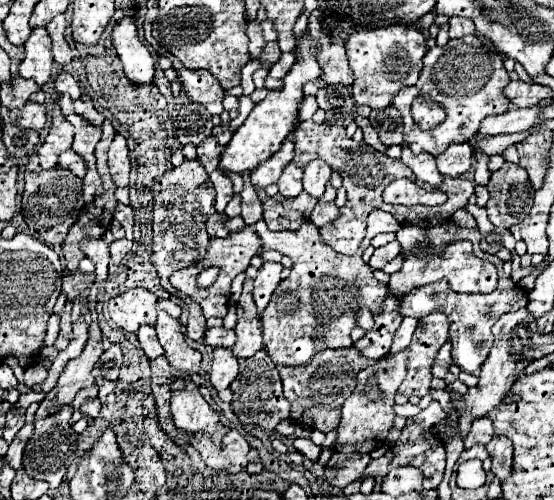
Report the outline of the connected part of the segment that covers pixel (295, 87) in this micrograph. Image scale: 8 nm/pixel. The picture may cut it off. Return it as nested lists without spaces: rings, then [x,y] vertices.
[[[308,34],[302,40],[298,40],[298,50],[300,50],[298,62],[286,74],[284,88],[276,90],[276,92],[268,92],[268,96],[254,106],[254,110],[244,120],[244,124],[234,132],[230,144],[224,146],[222,160],[220,160],[220,170],[224,174],[230,174],[230,172],[234,172],[234,174],[252,172],[252,168],[256,168],[256,164],[268,160],[274,152],[278,152],[278,148],[284,142],[284,138],[288,136],[288,132],[292,132],[296,128],[298,106],[300,106],[300,102],[304,98],[302,86],[306,82],[310,82],[310,80],[318,80],[320,74],[322,74],[322,70],[318,66],[318,60],[312,54],[316,50],[316,42]]]

